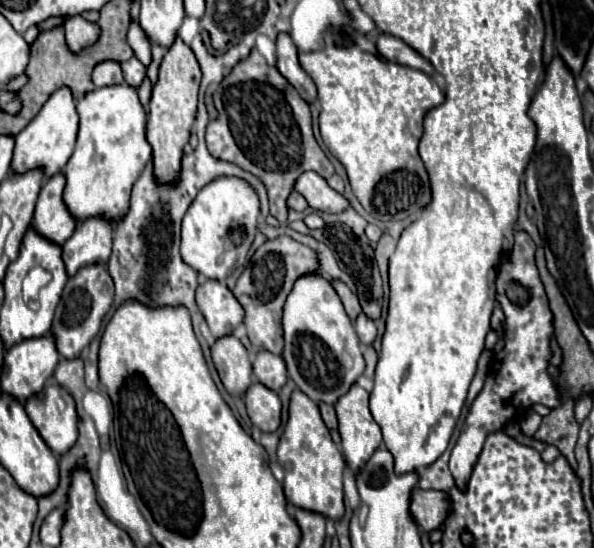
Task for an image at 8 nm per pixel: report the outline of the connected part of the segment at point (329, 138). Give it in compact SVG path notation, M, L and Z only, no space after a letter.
M351 27L327 31L325 49L299 53L299 61L319 91L321 139L327 145L329 153L343 163L351 189L363 209L379 221L401 221L413 213L419 213L429 203L431 189L427 171L417 153L417 143L423 135L425 113L443 103L443 91L439 85L423 71L385 61L377 55L375 45Z

